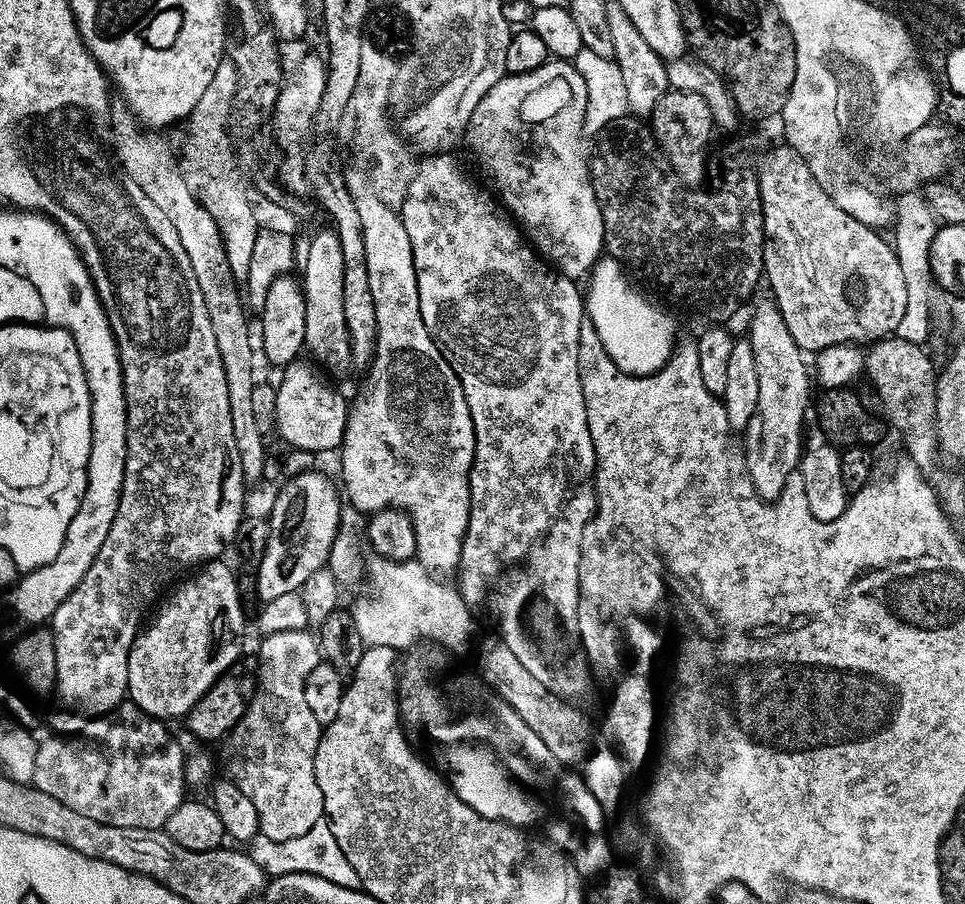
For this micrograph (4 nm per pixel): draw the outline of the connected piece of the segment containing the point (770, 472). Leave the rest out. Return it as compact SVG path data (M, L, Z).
M765 298L760 300L756 304L756 309L752 312L752 325L749 326L748 332L746 332L746 339L750 342L750 346L754 350L754 367L758 372L758 406L756 407L756 413L754 418L750 418L748 427L743 429L742 432L742 447L744 449L744 457L746 458L746 464L748 466L748 473L750 474L750 480L754 482L754 490L757 492L763 500L773 501L780 495L780 491L786 486L786 482L797 469L800 467L800 458L802 455L802 443L800 444L800 435L804 432L804 411L809 411L810 400L808 404L808 376L810 380L810 368L804 365L805 357L802 355L802 349L796 345L794 338L790 338L790 330L786 330L786 322L782 318L782 314L776 309L776 301L771 298Z

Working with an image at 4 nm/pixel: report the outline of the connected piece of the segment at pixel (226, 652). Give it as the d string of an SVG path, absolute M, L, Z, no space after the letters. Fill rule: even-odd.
M217 558L195 569L183 581L185 584L168 601L165 599L159 605L160 613L153 618L152 625L149 628L147 625L136 633L136 640L128 655L127 699L145 715L163 722L171 722L175 716L187 717L193 706L239 658L240 651L244 648L244 608L240 605L240 588L236 585L236 576L232 573L231 566L223 564L224 562Z

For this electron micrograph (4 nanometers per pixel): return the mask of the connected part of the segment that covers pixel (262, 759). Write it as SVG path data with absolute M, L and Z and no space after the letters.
M282 630L282 634L270 634L261 639L260 644L260 689L255 689L248 701L248 709L242 714L242 718L233 727L232 731L228 733L226 739L223 741L224 747L224 760L228 763L227 775L230 779L241 788L242 792L246 794L253 802L257 810L259 835L266 838L273 839L276 842L284 842L286 839L301 837L306 834L306 830L314 825L319 820L325 819L324 815L324 798L322 791L318 788L318 781L315 778L315 751L318 750L319 740L321 738L322 726L318 722L318 718L314 718L314 713L310 711L308 703L308 691L310 683L308 683L308 675L316 668L316 663L321 663L322 653L320 645L315 635L311 636L311 631L305 630L299 632L298 630Z

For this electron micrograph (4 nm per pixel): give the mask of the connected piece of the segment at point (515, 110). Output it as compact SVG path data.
M549 59L547 64L538 66L538 70L530 70L526 74L505 75L493 86L482 105L482 120L484 116L484 160L496 179L495 191L502 201L503 207L514 217L525 237L530 241L537 253L556 271L568 276L574 281L587 277L593 265L604 252L604 213L598 188L592 185L592 148L588 145L588 136L584 133L584 123L590 120L588 107L588 91L586 82L582 82L582 74L578 74L575 63L567 60Z

